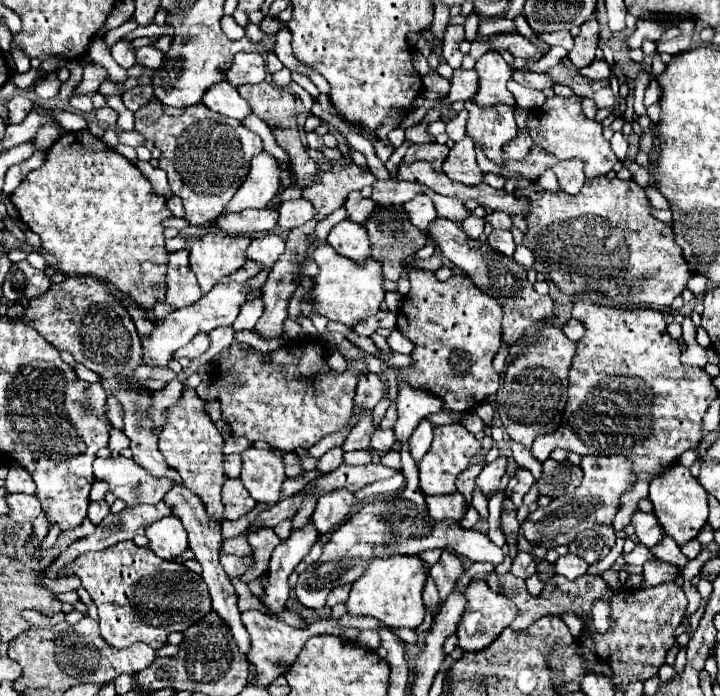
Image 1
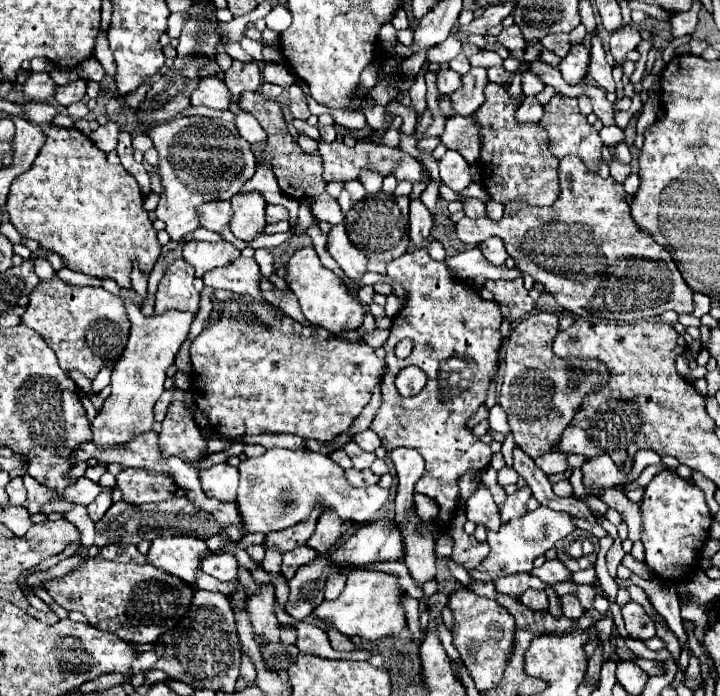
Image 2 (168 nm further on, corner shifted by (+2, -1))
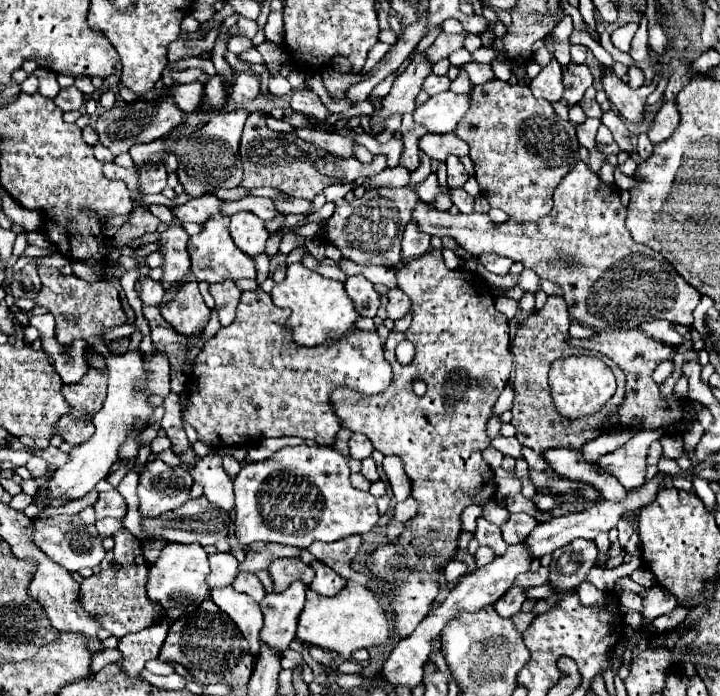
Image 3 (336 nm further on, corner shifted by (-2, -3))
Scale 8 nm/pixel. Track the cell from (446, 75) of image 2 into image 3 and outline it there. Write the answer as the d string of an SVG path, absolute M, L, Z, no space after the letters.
M430 74L426 80L424 80L424 90L434 96L434 94L440 94L440 92L448 92L450 90L450 84L452 80L448 76L436 76L436 74Z

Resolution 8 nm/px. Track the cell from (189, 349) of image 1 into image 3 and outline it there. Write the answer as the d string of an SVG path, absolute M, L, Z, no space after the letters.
M262 290L244 292L242 298L240 298L240 304L238 304L238 308L236 308L236 320L234 320L230 326L220 328L218 334L212 336L212 338L204 344L204 348L200 350L200 354L198 354L196 360L194 360L194 370L192 370L192 388L190 388L190 394L188 394L192 406L188 406L188 410L184 412L184 420L190 422L190 424L196 428L200 440L204 440L204 442L210 444L210 446L222 445L222 447L232 447L238 444L240 444L240 446L247 444L248 446L250 443L251 446L254 446L258 440L266 440L266 438L300 436L300 438L304 438L304 440L314 440L314 442L320 444L320 446L332 446L332 444L334 444L334 438L336 438L336 434L338 434L338 430L342 428L342 426L340 426L340 420L336 418L332 400L330 400L332 390L334 390L334 388L340 388L340 386L346 386L346 388L356 390L366 396L371 396L384 392L384 390L392 384L392 366L390 366L390 364L386 362L386 358L384 358L384 350L382 350L382 344L380 344L380 338L378 338L376 332L352 330L352 334L348 334L348 338L340 338L340 340L336 340L336 342L326 342L324 346L300 346L300 344L296 344L296 342L292 340L292 330L288 330L288 326L286 326L288 318L290 318L288 310L278 308L278 306L272 302L270 294L266 294L266 292L262 292Z

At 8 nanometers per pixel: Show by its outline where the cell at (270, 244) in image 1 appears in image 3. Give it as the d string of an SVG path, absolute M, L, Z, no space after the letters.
M228 278L224 282L210 284L210 294L216 300L216 310L218 310L218 316L220 316L220 324L228 326L234 320L234 310L240 302L242 290L236 286L236 282L232 278Z

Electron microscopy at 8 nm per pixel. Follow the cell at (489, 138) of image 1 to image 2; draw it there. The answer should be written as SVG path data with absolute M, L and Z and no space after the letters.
M454 116L446 120L444 132L440 134L440 142L448 150L456 150L468 160L468 164L474 164L480 156L480 136L478 136L478 124L472 116Z

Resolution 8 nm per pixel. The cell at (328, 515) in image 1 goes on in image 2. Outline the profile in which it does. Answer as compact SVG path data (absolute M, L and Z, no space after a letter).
M326 512L318 518L316 530L308 540L308 546L318 554L326 554L332 546L338 544L338 540L350 530L350 526L350 522L340 520L334 512Z

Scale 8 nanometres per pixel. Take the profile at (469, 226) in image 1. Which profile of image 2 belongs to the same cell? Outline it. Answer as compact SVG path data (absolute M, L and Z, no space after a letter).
M566 156L564 160L560 160L560 196L558 196L558 200L556 200L550 208L534 208L534 206L530 206L530 204L518 204L518 202L514 202L514 204L508 204L508 206L504 208L504 216L502 216L500 222L490 220L490 218L486 218L486 216L484 216L484 218L462 218L462 220L456 224L456 236L458 236L464 244L470 244L470 246L476 246L478 242L484 242L484 240L490 238L490 236L502 238L504 244L506 244L508 254L516 260L516 268L518 268L522 274L530 274L532 278L536 278L536 282L544 284L544 286L548 288L548 292L558 300L558 304L560 304L564 310L568 310L568 312L572 312L572 314L576 314L576 316L580 316L580 318L584 318L584 320L606 322L606 324L612 324L612 322L614 322L614 324L634 324L636 320L642 320L642 318L656 318L656 316L660 316L660 314L666 312L666 310L674 310L676 314L692 314L692 310L694 310L692 290L688 288L688 284L684 282L682 274L678 272L678 268L676 268L676 264L674 264L670 252L668 252L664 246L660 246L658 242L654 242L654 238L650 238L650 236L646 236L644 232L640 232L640 228L636 226L636 222L634 222L632 216L630 216L630 206L626 204L624 196L626 196L626 192L624 192L622 184L618 184L618 182L612 180L612 178L602 180L600 176L596 176L594 172L590 172L590 170L586 168L586 164L584 164L578 156Z

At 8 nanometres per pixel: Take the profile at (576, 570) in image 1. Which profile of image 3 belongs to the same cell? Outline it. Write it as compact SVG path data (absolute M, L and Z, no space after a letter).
M542 566L538 572L528 570L528 572L520 574L520 578L516 578L516 584L518 584L518 586L524 586L524 588L530 588L530 586L542 586L542 584L548 582L548 576L550 576L550 570Z

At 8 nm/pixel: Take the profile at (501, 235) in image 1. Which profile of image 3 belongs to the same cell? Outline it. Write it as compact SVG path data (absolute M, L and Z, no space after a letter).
M480 254L480 262L484 264L484 268L488 272L494 272L494 274L500 274L500 276L506 276L510 266L512 266L512 260L506 258L506 256L498 256L498 254Z

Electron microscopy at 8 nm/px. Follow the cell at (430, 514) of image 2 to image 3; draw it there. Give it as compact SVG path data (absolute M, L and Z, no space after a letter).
M406 498L404 502L400 502L400 504L396 504L396 508L394 508L394 518L398 520L398 522L408 522L408 520L412 520L414 516L416 516L416 508L418 508L418 502L416 502L416 498Z

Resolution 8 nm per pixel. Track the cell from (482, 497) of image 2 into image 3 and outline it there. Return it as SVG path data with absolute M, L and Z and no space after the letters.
M482 516L478 518L476 524L478 524L478 526L476 526L474 536L478 538L478 542L490 546L490 548L494 550L494 554L504 554L504 550L506 550L506 542L504 542L504 538L502 538L500 526L488 522L488 520L482 518Z

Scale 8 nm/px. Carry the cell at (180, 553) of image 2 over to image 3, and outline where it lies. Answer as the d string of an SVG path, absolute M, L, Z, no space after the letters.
M166 544L158 556L158 560L148 570L148 582L146 590L152 600L158 600L166 610L168 618L176 620L192 610L198 608L198 604L210 594L206 584L208 574L208 554L200 544Z

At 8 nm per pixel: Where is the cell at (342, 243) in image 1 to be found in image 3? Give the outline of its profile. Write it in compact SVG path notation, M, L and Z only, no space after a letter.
M350 276L346 280L346 292L362 316L376 316L376 310L380 308L380 294L374 290L372 282L364 276Z

